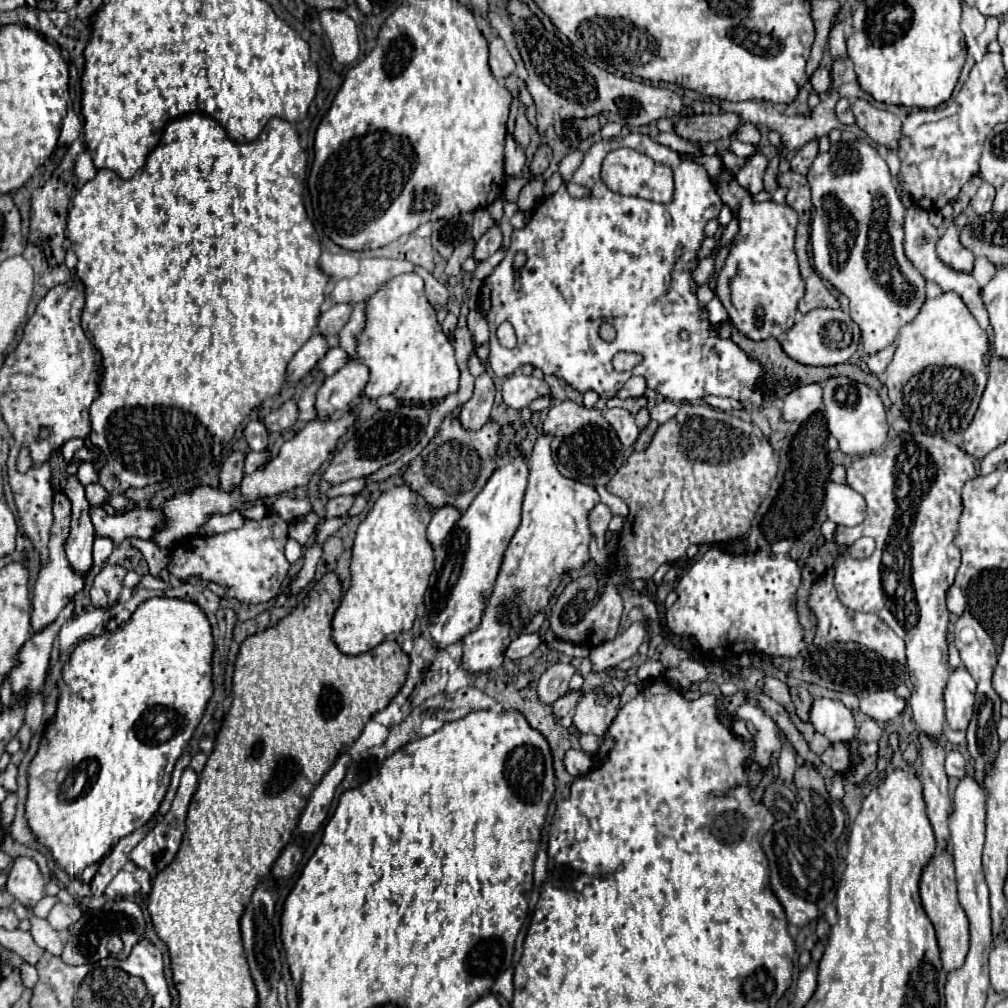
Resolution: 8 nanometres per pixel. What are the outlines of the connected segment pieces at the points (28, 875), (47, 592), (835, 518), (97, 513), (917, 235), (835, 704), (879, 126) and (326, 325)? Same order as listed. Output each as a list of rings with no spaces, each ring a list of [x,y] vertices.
[[[18,856],[14,858],[12,870],[8,872],[6,890],[20,900],[26,908],[34,908],[34,904],[44,898],[44,878],[40,874],[38,864],[32,858]]]
[[[56,494],[54,498],[54,524],[50,530],[50,542],[48,542],[48,562],[40,568],[36,586],[34,586],[34,600],[32,600],[32,628],[38,632],[38,628],[44,628],[46,624],[54,622],[60,610],[74,598],[76,592],[84,586],[84,576],[78,576],[76,570],[66,560],[66,536],[70,530],[70,500],[64,494]]]
[[[826,484],[826,496],[824,496],[824,508],[828,514],[828,520],[842,524],[842,526],[854,526],[862,522],[862,516],[866,516],[866,502],[854,488],[848,484]]]
[[[92,508],[92,522],[98,538],[110,538],[118,546],[126,538],[150,540],[158,526],[162,526],[160,510],[126,510],[108,516],[102,508]]]
[[[910,204],[906,208],[906,216],[904,216],[904,250],[906,250],[906,258],[910,260],[910,264],[926,278],[926,280],[932,280],[936,282],[944,292],[956,292],[960,294],[960,298],[964,300],[964,304],[968,306],[968,310],[972,312],[972,316],[978,320],[978,324],[988,332],[990,336],[990,342],[992,342],[992,332],[990,332],[990,322],[988,322],[988,316],[986,316],[986,308],[980,300],[980,286],[978,282],[968,274],[968,272],[958,272],[954,268],[950,268],[948,264],[944,264],[938,254],[936,254],[936,242],[938,242],[940,234],[938,230],[930,224],[928,220],[928,210],[924,208],[918,208],[916,204]]]
[[[816,696],[810,708],[810,724],[816,732],[824,734],[832,744],[848,742],[856,734],[852,712],[840,702],[824,696]]]
[[[852,100],[852,114],[856,118],[856,124],[876,142],[882,144],[886,148],[896,150],[898,148],[898,136],[902,132],[902,120],[900,116],[888,112],[888,110],[880,110],[874,108],[870,102],[866,100]]]
[[[334,304],[330,310],[326,310],[324,314],[320,314],[318,318],[318,334],[322,336],[334,336],[340,332],[340,328],[348,322],[352,304]]]

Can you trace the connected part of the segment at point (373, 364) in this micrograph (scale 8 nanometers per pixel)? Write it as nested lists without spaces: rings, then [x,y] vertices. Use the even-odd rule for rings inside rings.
[[[398,274],[384,282],[366,304],[366,324],[358,336],[356,360],[368,366],[370,380],[364,388],[366,398],[390,394],[398,400],[442,400],[458,390],[460,370],[450,338],[436,320],[436,310],[424,294],[418,274]]]

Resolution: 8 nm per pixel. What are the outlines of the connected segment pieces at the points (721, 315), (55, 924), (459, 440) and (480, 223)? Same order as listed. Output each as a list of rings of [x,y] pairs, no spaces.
[[[714,296],[714,298],[706,304],[706,308],[708,308],[708,322],[710,322],[710,326],[716,328],[720,322],[726,322],[728,314],[726,314],[722,302],[718,300],[718,296]]]
[[[58,902],[50,914],[48,914],[48,922],[54,930],[62,932],[62,930],[68,930],[70,924],[74,924],[74,920],[78,920],[78,916],[82,916],[82,910],[78,906],[66,906],[62,902]]]
[[[446,414],[442,420],[432,444],[422,450],[414,460],[410,460],[402,480],[418,492],[432,510],[440,506],[454,506],[460,512],[466,512],[474,496],[484,488],[492,476],[496,464],[494,456],[500,444],[500,426],[494,420],[488,420],[480,430],[466,430],[460,424],[460,418]]]
[[[476,210],[474,212],[474,226],[472,226],[472,238],[474,240],[478,240],[490,228],[490,224],[494,224],[494,220],[490,216],[486,216],[484,212],[486,210]]]

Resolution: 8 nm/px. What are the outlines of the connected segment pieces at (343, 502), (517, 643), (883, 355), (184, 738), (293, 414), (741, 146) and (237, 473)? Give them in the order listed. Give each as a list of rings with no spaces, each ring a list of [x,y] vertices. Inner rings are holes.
[[[338,496],[338,498],[332,498],[332,500],[328,500],[328,504],[326,504],[324,516],[326,516],[326,518],[344,516],[344,514],[348,512],[348,508],[352,506],[352,502],[354,502],[354,496]]]
[[[520,634],[520,636],[516,636],[516,638],[510,642],[510,646],[506,648],[504,654],[506,654],[510,660],[518,660],[518,658],[530,656],[530,654],[536,650],[538,644],[540,644],[540,636],[538,636],[538,634]]]
[[[888,346],[888,348],[884,348],[882,352],[878,352],[878,354],[874,354],[874,356],[870,356],[868,358],[868,368],[870,368],[870,372],[874,374],[874,376],[880,376],[884,370],[886,370],[886,366],[890,364],[890,360],[892,360],[892,356],[894,356],[894,346]]]
[[[150,598],[150,600],[142,602],[132,612],[130,620],[120,624],[116,632],[88,638],[88,640],[80,642],[76,646],[76,650],[72,652],[68,664],[62,668],[62,678],[58,680],[60,698],[58,698],[58,706],[56,706],[56,716],[54,716],[54,720],[50,720],[46,734],[44,734],[46,748],[40,746],[28,766],[28,800],[26,800],[26,820],[28,820],[28,826],[34,834],[34,838],[52,852],[54,862],[68,876],[74,878],[74,876],[82,874],[86,866],[98,864],[116,846],[116,842],[120,838],[142,828],[158,812],[160,802],[164,800],[166,790],[170,786],[170,774],[174,770],[174,764],[180,758],[180,754],[186,750],[186,744],[192,738],[194,728],[198,726],[198,722],[204,716],[208,700],[212,698],[212,692],[214,692],[214,688],[212,688],[212,650],[214,650],[214,642],[212,642],[210,622],[206,620],[206,614],[194,602],[184,602],[178,598]],[[108,640],[114,644],[112,652],[104,650],[104,644]]]
[[[292,398],[266,416],[266,426],[270,432],[282,432],[290,428],[296,420],[298,420],[298,406],[296,406],[296,400]]]
[[[736,138],[732,139],[729,149],[735,155],[741,157],[752,156],[757,152],[757,147],[754,145],[740,142]]]
[[[232,452],[226,458],[226,462],[222,464],[222,472],[220,472],[220,488],[222,490],[230,492],[230,490],[234,490],[240,484],[242,476],[244,476],[244,470],[242,470],[244,468],[244,460],[246,460],[244,452]]]

